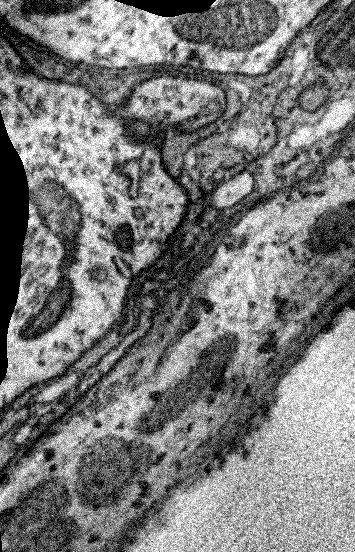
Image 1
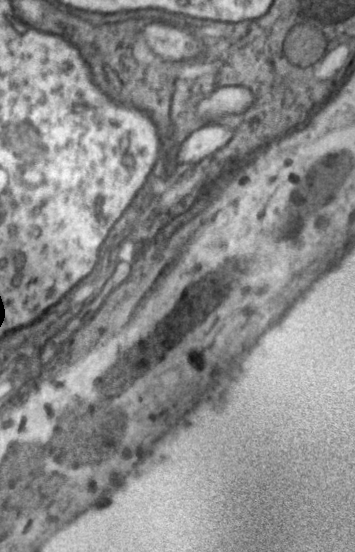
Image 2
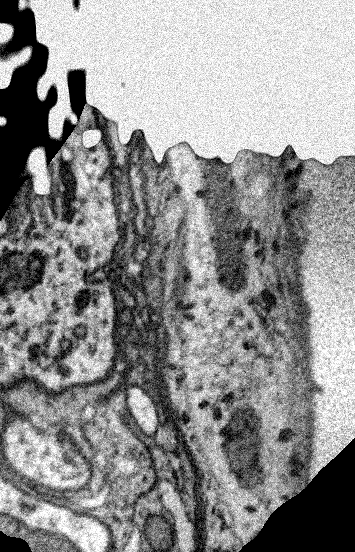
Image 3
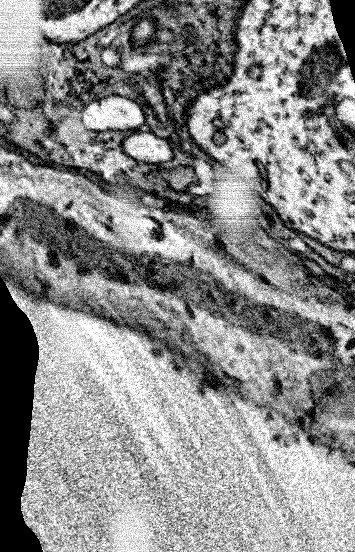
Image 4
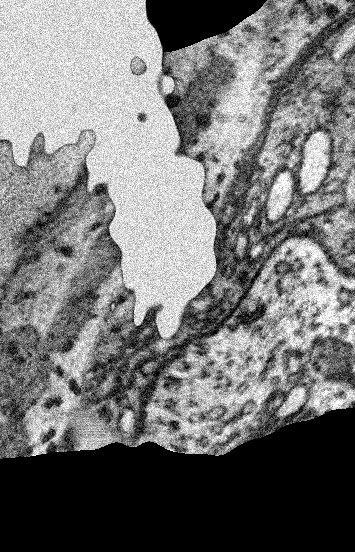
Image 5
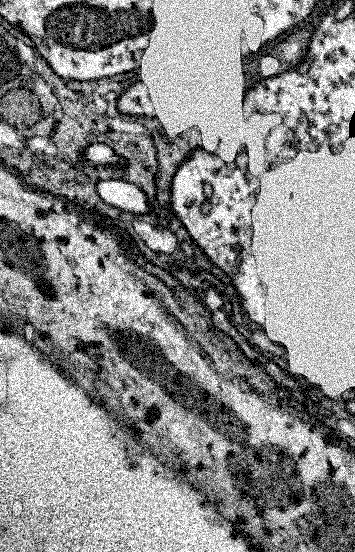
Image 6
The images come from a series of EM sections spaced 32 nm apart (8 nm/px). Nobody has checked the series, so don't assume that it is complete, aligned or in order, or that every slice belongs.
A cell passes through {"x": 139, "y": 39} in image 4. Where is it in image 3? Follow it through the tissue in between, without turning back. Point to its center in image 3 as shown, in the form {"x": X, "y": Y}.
{"x": 51, "y": 459}

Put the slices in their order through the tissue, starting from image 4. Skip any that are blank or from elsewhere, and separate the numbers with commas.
4, 5, 2, 6, 3, 1

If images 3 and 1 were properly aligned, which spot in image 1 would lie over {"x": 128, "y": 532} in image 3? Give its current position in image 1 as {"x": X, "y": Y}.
{"x": 284, "y": 78}

